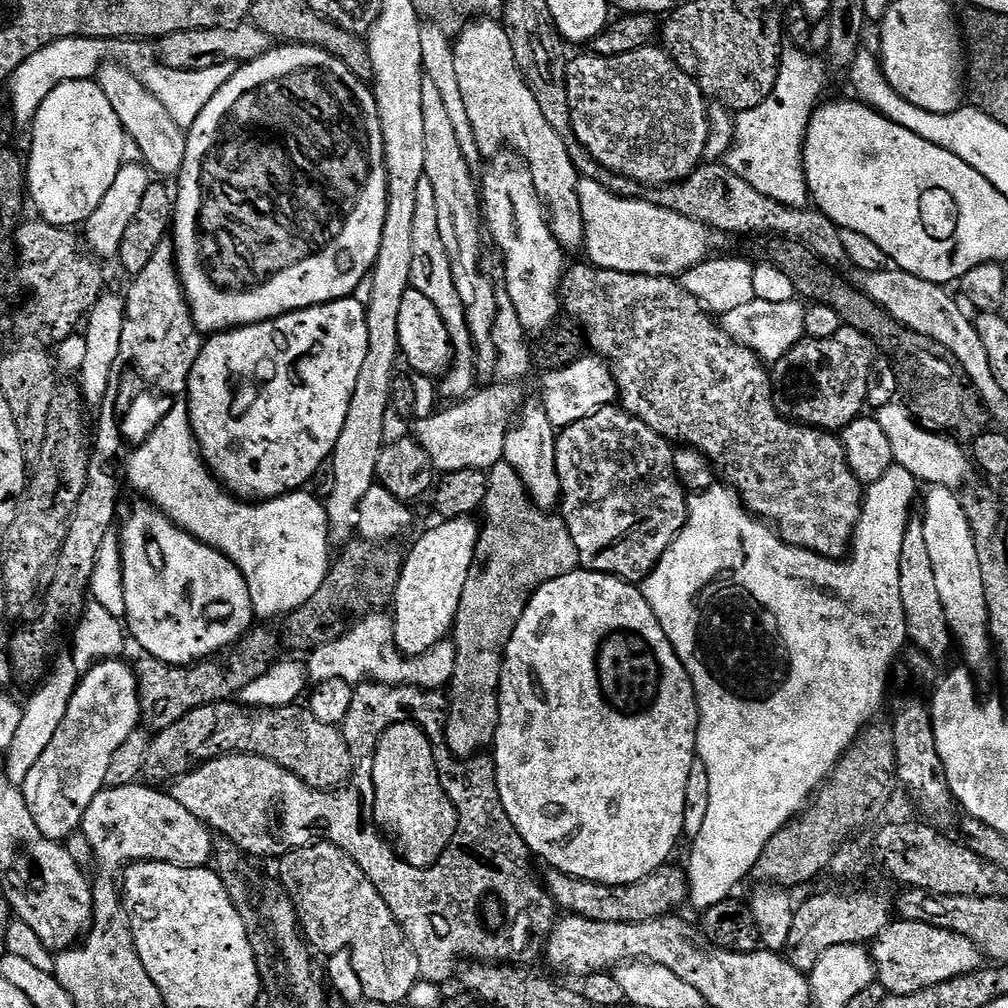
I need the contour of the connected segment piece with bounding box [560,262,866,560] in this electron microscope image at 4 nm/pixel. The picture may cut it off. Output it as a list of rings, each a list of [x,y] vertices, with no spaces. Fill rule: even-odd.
[[[581,262],[581,264],[574,265],[573,268],[571,265],[560,279],[560,303],[563,311],[584,329],[587,347],[611,368],[612,375],[616,378],[618,400],[625,412],[646,422],[646,426],[650,426],[650,430],[654,430],[673,445],[692,448],[695,452],[702,453],[713,469],[719,475],[721,472],[729,480],[725,481],[738,493],[744,502],[744,507],[753,516],[775,526],[778,529],[778,535],[790,546],[805,548],[808,552],[812,552],[816,556],[824,556],[828,560],[841,559],[849,551],[866,492],[846,462],[841,437],[826,432],[822,428],[810,428],[807,424],[793,422],[788,417],[780,415],[772,395],[772,378],[769,369],[765,367],[755,352],[743,348],[739,342],[726,335],[723,327],[717,321],[716,324],[712,321],[715,319],[707,311],[702,310],[701,305],[696,303],[696,299],[686,291],[683,283],[677,282],[671,276],[635,276],[618,270],[593,268],[591,264]]]

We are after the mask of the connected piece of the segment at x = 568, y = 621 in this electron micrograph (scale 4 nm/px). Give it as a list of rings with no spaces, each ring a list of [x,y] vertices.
[[[577,570],[566,574],[562,578],[554,578],[554,582],[546,582],[530,598],[522,618],[518,618],[518,626],[514,626],[514,634],[504,651],[504,669],[500,679],[500,717],[496,723],[496,739],[494,741],[494,763],[496,766],[496,785],[498,794],[502,798],[502,806],[510,818],[510,822],[518,830],[518,834],[526,842],[529,853],[533,857],[541,856],[548,863],[549,869],[565,872],[566,875],[574,877],[576,880],[589,880],[595,884],[609,884],[618,886],[619,884],[633,884],[639,880],[645,880],[650,874],[654,874],[660,868],[669,863],[672,851],[676,848],[676,843],[684,836],[684,815],[686,814],[686,781],[690,779],[690,766],[698,762],[696,750],[696,732],[700,729],[700,707],[696,701],[696,691],[692,685],[688,671],[682,666],[674,646],[666,638],[654,610],[646,602],[643,591],[635,584],[629,584],[627,580],[619,580],[617,576],[607,576],[601,572],[586,572]]]

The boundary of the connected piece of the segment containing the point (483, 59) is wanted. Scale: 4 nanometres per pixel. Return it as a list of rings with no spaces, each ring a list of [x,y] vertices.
[[[492,18],[474,20],[458,33],[452,49],[458,86],[462,86],[466,114],[481,157],[491,158],[505,146],[515,152],[523,160],[530,178],[534,178],[534,190],[544,205],[552,236],[565,253],[579,253],[584,247],[584,223],[578,202],[578,173],[566,142],[546,122],[538,98],[534,98],[520,72],[508,31],[503,23]]]

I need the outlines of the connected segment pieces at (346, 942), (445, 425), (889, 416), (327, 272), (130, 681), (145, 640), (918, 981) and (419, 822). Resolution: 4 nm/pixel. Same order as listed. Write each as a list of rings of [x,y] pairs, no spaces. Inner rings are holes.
[[[323,843],[313,844],[307,848],[297,848],[293,851],[287,852],[284,856],[279,857],[278,864],[280,864],[279,883],[282,885],[285,892],[292,900],[292,905],[296,907],[298,919],[302,929],[302,935],[313,949],[328,948],[332,952],[348,952],[350,954],[350,962],[354,962],[354,970],[358,973],[358,979],[362,981],[362,990],[365,997],[369,1001],[373,1000],[376,1004],[404,1004],[407,1001],[409,994],[414,990],[416,984],[421,983],[422,977],[420,974],[420,963],[416,957],[416,949],[412,948],[403,934],[402,926],[395,920],[394,914],[390,912],[389,906],[382,900],[382,895],[378,894],[378,890],[370,884],[370,879],[358,868],[354,861],[342,853],[336,846],[328,847]]]
[[[500,386],[496,388],[488,388],[477,391],[475,394],[462,400],[453,403],[451,406],[441,407],[433,412],[429,420],[416,420],[416,433],[414,439],[417,444],[423,448],[425,454],[428,455],[429,465],[433,469],[437,468],[437,473],[457,472],[458,470],[478,470],[479,468],[490,470],[495,464],[501,463],[504,459],[504,443],[506,442],[507,434],[510,425],[513,423],[512,411],[517,411],[516,396],[511,392],[513,390],[508,386]]]
[[[893,402],[879,409],[874,419],[886,432],[886,438],[890,440],[892,447],[892,458],[895,463],[901,464],[918,482],[925,480],[925,485],[939,486],[942,488],[959,489],[969,479],[968,468],[970,469],[970,456],[964,452],[957,441],[941,436],[938,432],[927,432],[920,427],[903,403]]]
[[[281,43],[262,54],[262,58],[241,63],[237,67],[236,73],[221,86],[218,94],[206,102],[194,126],[187,129],[186,139],[186,154],[178,173],[180,189],[174,192],[174,223],[170,228],[170,236],[176,249],[180,285],[184,288],[192,320],[201,334],[261,324],[263,320],[273,320],[285,312],[297,312],[303,308],[313,308],[315,304],[329,304],[331,300],[351,297],[358,282],[371,273],[372,263],[378,258],[388,201],[382,126],[373,89],[365,81],[357,78],[345,64],[338,62],[338,58],[326,54],[324,50],[314,46]]]
[[[120,658],[103,659],[81,675],[57,734],[46,746],[34,768],[26,775],[22,787],[24,801],[35,825],[46,838],[64,842],[79,829],[86,814],[86,806],[90,806],[92,799],[104,788],[106,769],[110,767],[112,756],[118,751],[118,746],[122,746],[122,742],[126,742],[126,738],[137,731],[141,723],[136,673],[131,663],[123,664],[122,661]]]
[[[143,506],[144,508],[136,508],[128,517],[123,520],[118,528],[120,537],[120,569],[124,575],[124,593],[126,594],[126,628],[138,643],[144,647],[143,651],[147,655],[152,656],[155,660],[161,660],[167,664],[178,664],[181,666],[191,666],[198,660],[207,660],[209,656],[215,656],[218,652],[223,652],[226,648],[231,648],[245,632],[249,631],[254,624],[254,613],[252,603],[250,602],[250,590],[246,586],[246,582],[242,578],[242,574],[234,565],[225,558],[221,552],[214,551],[210,546],[203,544],[201,540],[196,540],[188,532],[183,532],[181,528],[177,528],[172,521],[166,519],[161,512],[156,511],[151,506]]]
[[[897,919],[889,923],[883,934],[876,937],[870,951],[876,963],[877,981],[889,996],[914,994],[959,976],[969,976],[982,967],[980,949],[965,936],[909,920]]]
[[[411,721],[392,724],[380,736],[370,781],[374,786],[372,798],[378,804],[376,816],[386,826],[394,826],[417,869],[434,862],[454,832],[454,810],[436,782],[435,766],[433,746],[419,725]],[[402,824],[408,826],[408,832],[402,832]]]

